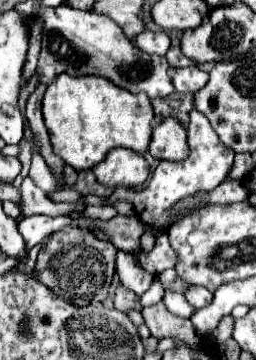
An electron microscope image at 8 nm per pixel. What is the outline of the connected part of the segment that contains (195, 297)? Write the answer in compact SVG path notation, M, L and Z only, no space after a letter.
M188 287L186 299L188 299L196 309L200 309L200 307L210 305L214 297L212 297L212 291L208 291L208 289L204 289L204 287Z

